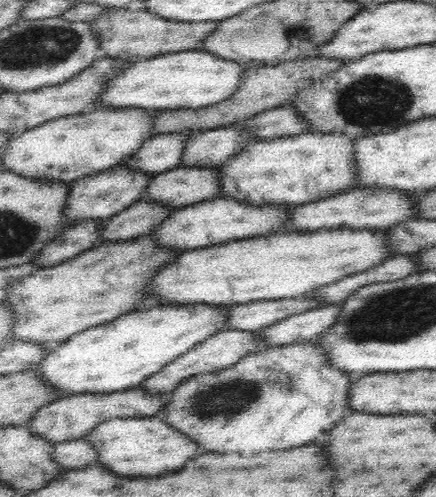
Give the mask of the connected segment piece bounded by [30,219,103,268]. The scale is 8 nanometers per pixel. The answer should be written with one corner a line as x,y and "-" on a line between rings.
88,219
74,224
52,240
48,246
44,246
30,263
40,268
56,266
92,249
99,244
100,221
103,220

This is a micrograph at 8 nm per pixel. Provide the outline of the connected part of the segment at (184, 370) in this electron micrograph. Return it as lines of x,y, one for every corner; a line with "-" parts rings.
228,329
210,336
202,344
198,344
192,350
188,350
186,354
178,356
176,360
172,360
165,368
160,369
159,372
144,380
144,383
138,388
155,396
166,397
176,391
180,384
193,377
231,368
233,365
238,364
244,356
252,356
252,354
260,353
270,347
270,343
264,339
264,335
260,335
256,331

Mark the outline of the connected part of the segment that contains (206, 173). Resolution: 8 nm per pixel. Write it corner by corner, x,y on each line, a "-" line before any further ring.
178,167
154,175
144,200
164,207
181,208
200,201
210,201
220,195
220,177
212,167

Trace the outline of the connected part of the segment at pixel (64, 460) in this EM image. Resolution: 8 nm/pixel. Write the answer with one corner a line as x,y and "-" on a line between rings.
74,439
55,443
52,459
64,470
80,470
96,465
98,449
86,439

